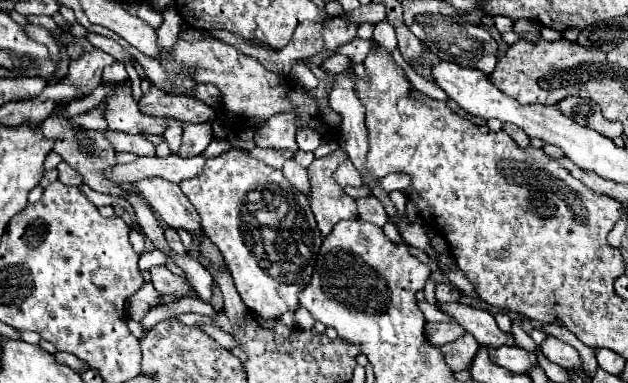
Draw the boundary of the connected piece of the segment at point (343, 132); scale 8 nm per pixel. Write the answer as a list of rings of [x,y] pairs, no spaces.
[[[346,74],[338,78],[336,86],[330,90],[330,106],[342,114],[342,128],[338,134],[340,148],[348,154],[352,164],[358,168],[362,176],[366,176],[366,152],[368,152],[368,140],[366,140],[366,126],[364,126],[364,106],[354,94],[354,84]]]

